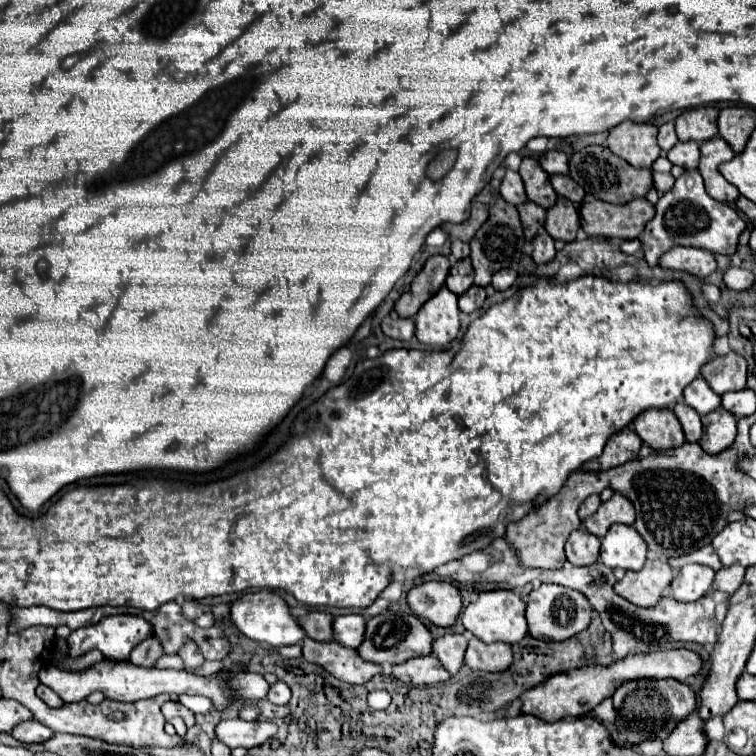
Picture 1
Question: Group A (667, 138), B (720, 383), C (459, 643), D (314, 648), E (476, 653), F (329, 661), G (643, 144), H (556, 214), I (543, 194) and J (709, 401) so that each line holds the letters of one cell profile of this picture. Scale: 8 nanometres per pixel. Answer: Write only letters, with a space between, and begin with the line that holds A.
A
B
C
D F
E
G
H
I
J

